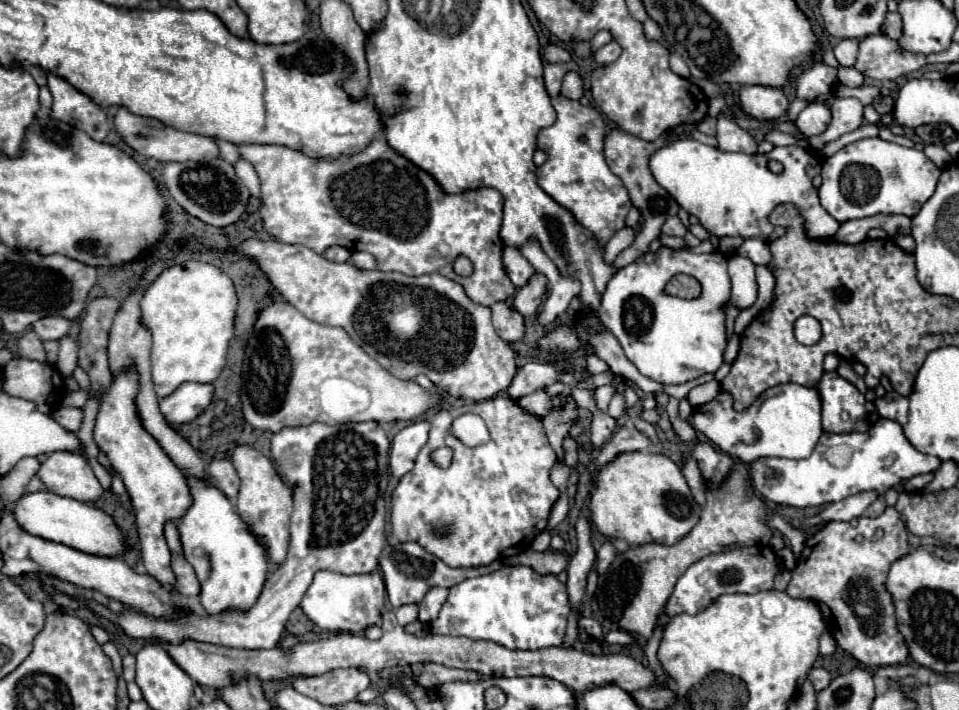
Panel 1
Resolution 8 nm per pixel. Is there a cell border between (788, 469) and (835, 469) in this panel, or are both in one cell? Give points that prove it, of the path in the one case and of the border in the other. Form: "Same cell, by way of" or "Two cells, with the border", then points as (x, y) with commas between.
Same cell, by way of (828, 473)

